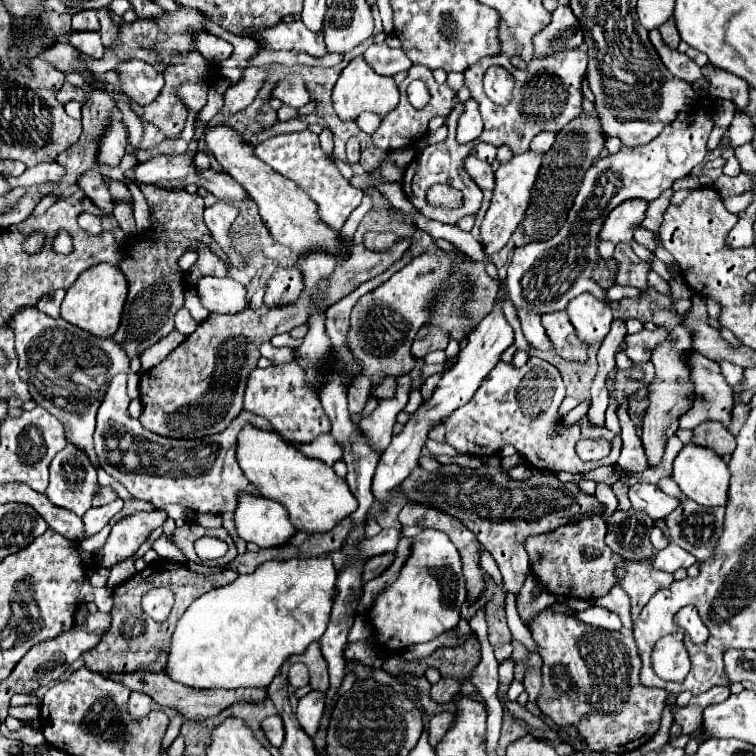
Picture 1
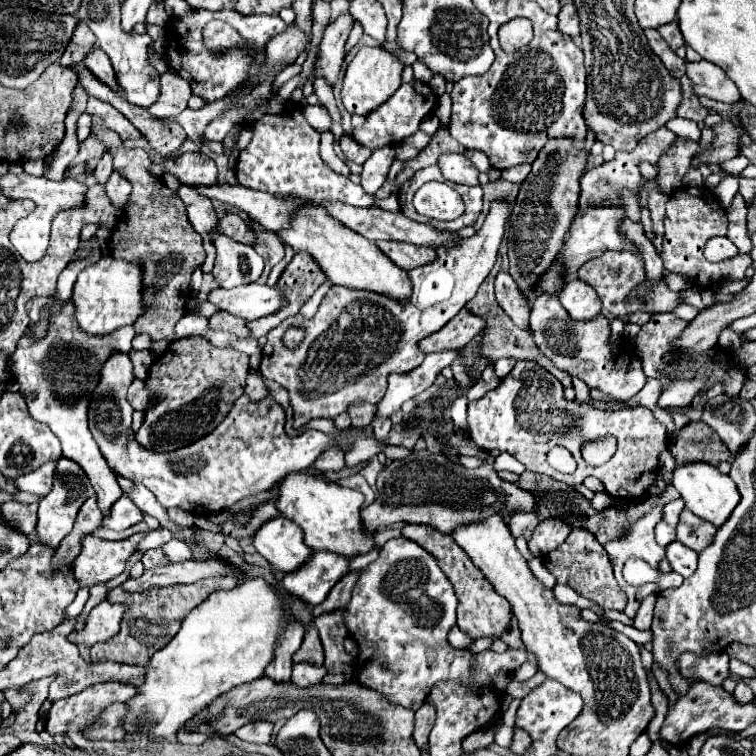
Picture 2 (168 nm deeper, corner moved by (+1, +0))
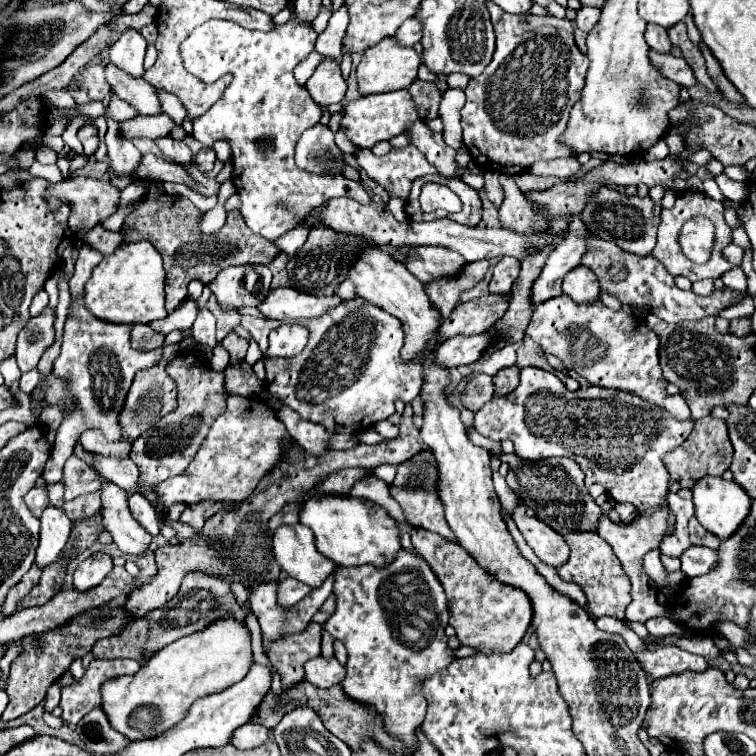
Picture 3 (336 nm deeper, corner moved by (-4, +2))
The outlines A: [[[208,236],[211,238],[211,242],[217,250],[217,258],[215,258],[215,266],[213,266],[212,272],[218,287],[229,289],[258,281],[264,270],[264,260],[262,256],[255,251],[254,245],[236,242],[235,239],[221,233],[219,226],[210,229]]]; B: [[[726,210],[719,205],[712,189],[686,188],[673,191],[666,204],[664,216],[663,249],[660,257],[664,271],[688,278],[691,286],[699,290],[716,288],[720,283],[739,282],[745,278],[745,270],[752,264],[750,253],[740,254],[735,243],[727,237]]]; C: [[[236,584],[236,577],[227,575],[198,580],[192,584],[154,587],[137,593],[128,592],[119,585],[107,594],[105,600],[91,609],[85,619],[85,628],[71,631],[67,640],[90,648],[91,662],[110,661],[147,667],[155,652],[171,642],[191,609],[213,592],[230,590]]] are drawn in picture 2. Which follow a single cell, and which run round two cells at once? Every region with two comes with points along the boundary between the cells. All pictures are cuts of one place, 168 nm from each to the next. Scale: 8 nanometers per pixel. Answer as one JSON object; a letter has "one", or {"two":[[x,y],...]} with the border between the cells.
{"A":"one","B":{"two":[[726,235],[714,235],[705,244],[703,255],[709,261],[718,262],[739,252]]},"C":{"two":[[105,599],[121,603],[125,611],[118,631],[90,648]]}}

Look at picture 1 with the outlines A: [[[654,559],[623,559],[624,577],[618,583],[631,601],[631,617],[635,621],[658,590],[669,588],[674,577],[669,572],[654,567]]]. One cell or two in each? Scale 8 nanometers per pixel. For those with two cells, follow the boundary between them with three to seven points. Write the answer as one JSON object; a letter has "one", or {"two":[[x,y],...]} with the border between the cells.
{"A":"one"}

